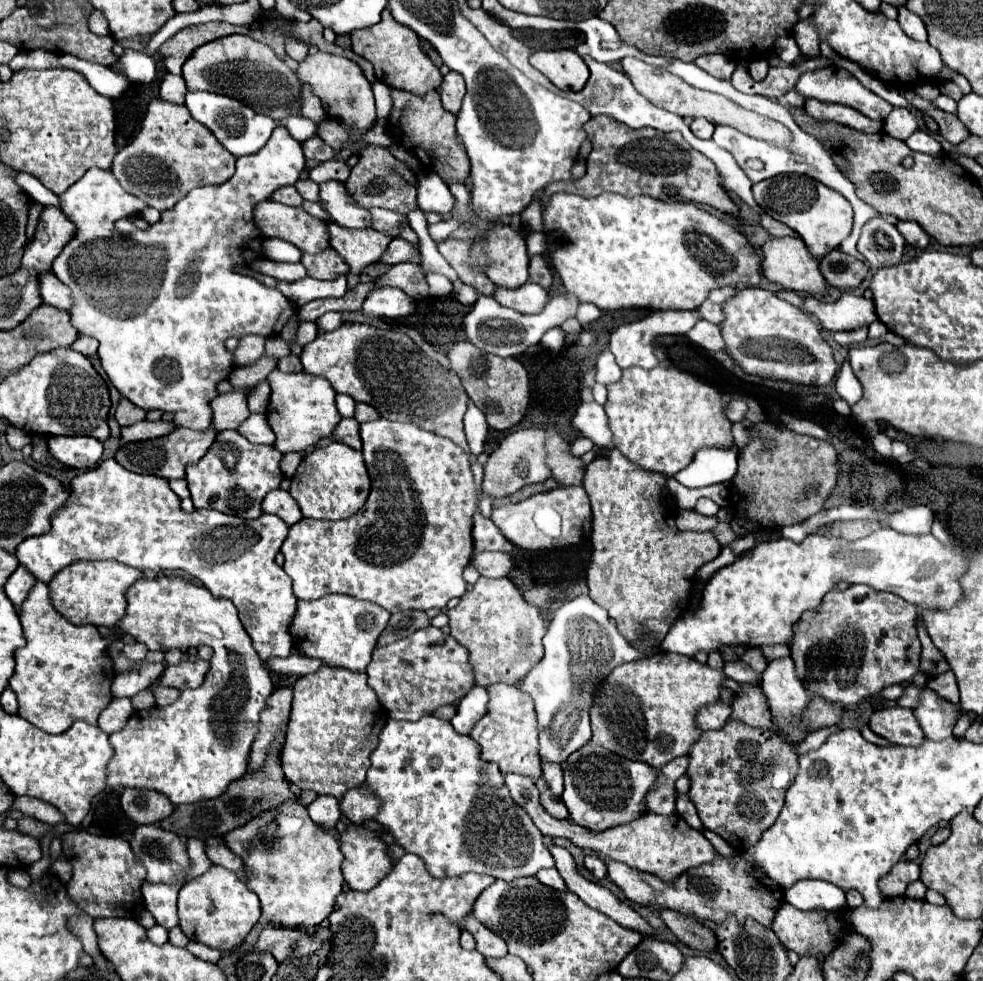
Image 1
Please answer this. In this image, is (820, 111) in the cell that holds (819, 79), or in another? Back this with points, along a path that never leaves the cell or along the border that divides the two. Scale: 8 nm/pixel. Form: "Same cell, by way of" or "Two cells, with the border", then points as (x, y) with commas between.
Two cells, with the border (806, 99), (821, 100), (823, 103), (843, 104), (858, 110), (858, 112), (872, 120), (883, 121)

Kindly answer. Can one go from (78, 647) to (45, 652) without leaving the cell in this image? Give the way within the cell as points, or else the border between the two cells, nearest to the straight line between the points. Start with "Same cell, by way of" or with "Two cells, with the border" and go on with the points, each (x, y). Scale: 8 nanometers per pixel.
Same cell, by way of (61, 645)

